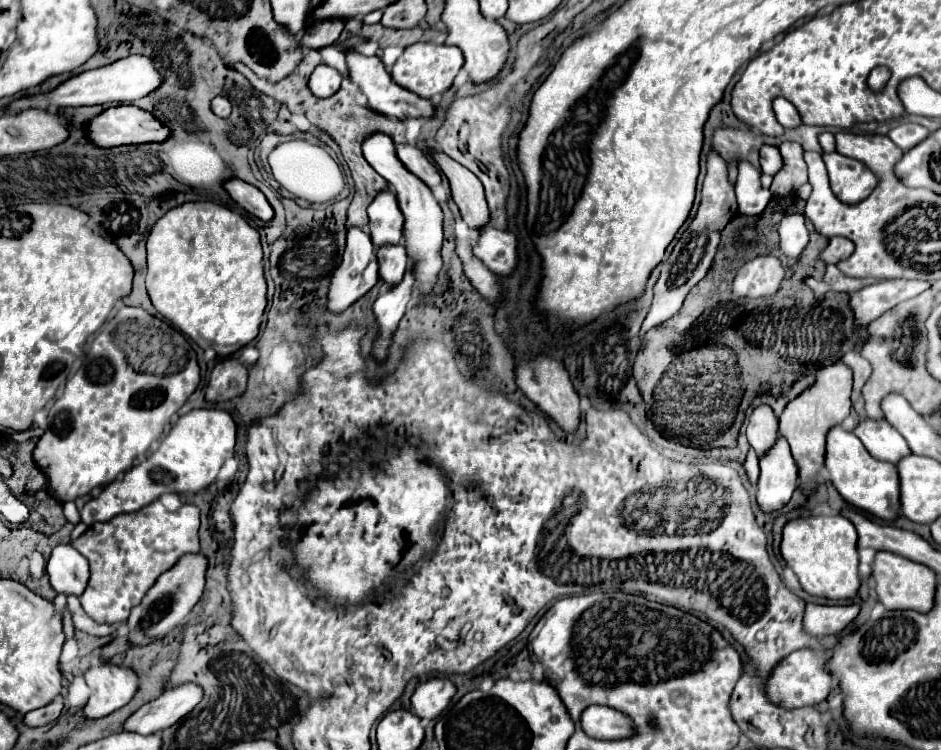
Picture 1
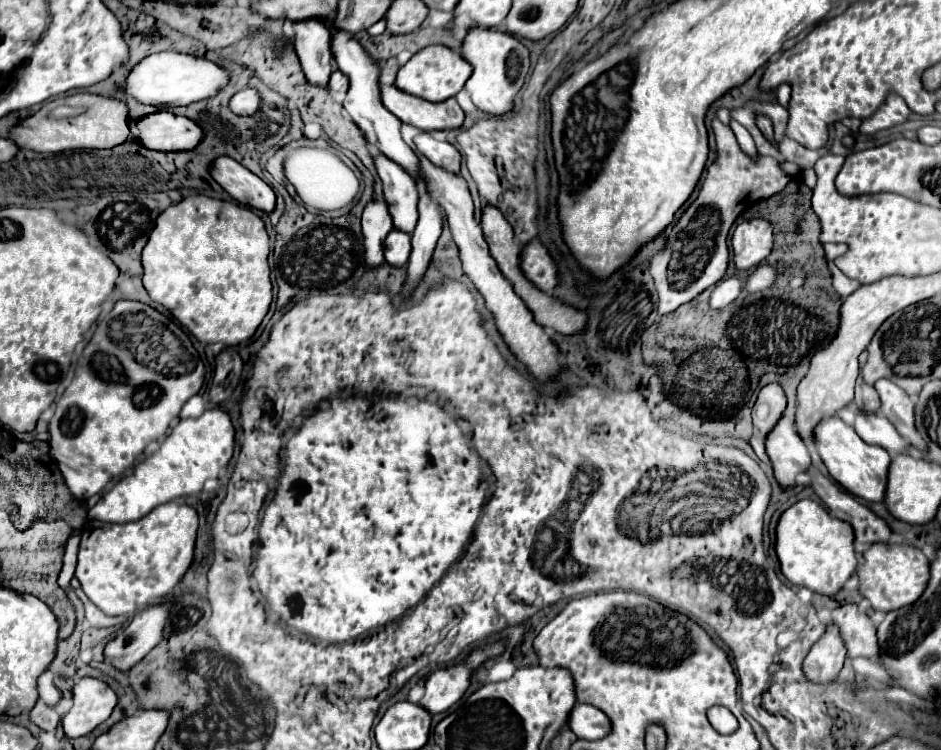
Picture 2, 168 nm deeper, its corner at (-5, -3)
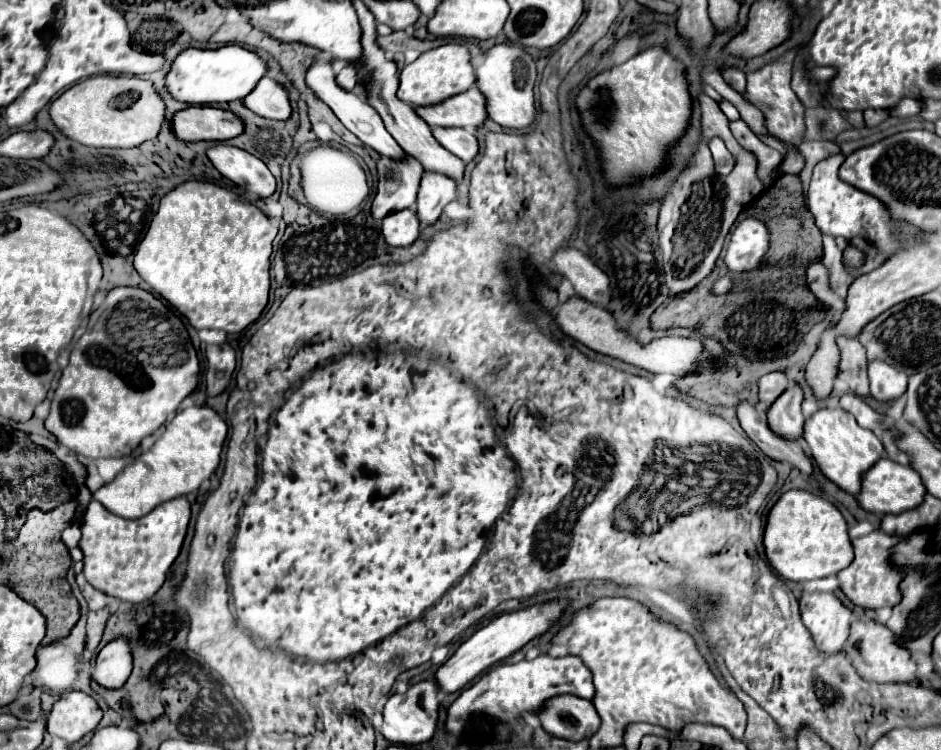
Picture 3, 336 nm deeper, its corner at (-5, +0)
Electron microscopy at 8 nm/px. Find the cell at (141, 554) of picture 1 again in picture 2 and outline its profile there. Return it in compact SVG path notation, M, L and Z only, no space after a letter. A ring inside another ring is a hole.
M163 503L135 523L111 525L89 521L81 533L75 577L85 595L105 615L135 615L173 591L195 559L199 517L189 505Z

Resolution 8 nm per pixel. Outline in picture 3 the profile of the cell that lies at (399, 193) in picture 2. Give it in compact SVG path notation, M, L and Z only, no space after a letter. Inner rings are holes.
M319 58L315 60L315 64L309 68L307 72L307 86L323 100L329 104L329 108L335 112L335 116L343 122L345 128L349 128L365 146L377 150L381 156L403 156L403 148L393 140L393 136L387 132L379 112L375 108L371 108L361 96L357 96L355 92L347 92L343 90L337 80L335 80L335 70L331 68L331 64L327 64L327 60Z

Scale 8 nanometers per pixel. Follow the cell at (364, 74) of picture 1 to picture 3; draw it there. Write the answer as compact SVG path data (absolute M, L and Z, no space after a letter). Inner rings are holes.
M471 86L467 92L457 94L441 104L415 108L423 120L431 126L455 126L465 130L477 130L487 120L485 110L485 96L477 86Z

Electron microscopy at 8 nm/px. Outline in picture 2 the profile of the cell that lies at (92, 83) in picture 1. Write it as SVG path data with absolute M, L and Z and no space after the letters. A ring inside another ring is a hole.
M165 51L165 53L147 55L137 65L133 65L131 71L127 73L125 81L121 83L121 89L125 95L129 95L145 105L177 107L177 105L189 105L199 99L215 95L215 91L219 91L227 81L229 81L227 73L219 65L215 65L207 59Z

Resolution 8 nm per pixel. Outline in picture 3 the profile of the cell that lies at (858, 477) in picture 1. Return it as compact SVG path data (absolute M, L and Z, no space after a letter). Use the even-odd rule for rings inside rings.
M819 408L811 418L805 420L803 438L809 444L811 458L815 460L819 472L849 494L859 490L859 476L883 456L883 444L877 434L861 428L857 420L843 408Z

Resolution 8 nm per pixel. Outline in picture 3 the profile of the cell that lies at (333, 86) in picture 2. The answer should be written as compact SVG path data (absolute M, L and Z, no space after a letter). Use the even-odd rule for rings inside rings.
M345 66L339 74L337 74L337 84L345 90L353 90L357 86L357 68L355 66Z

